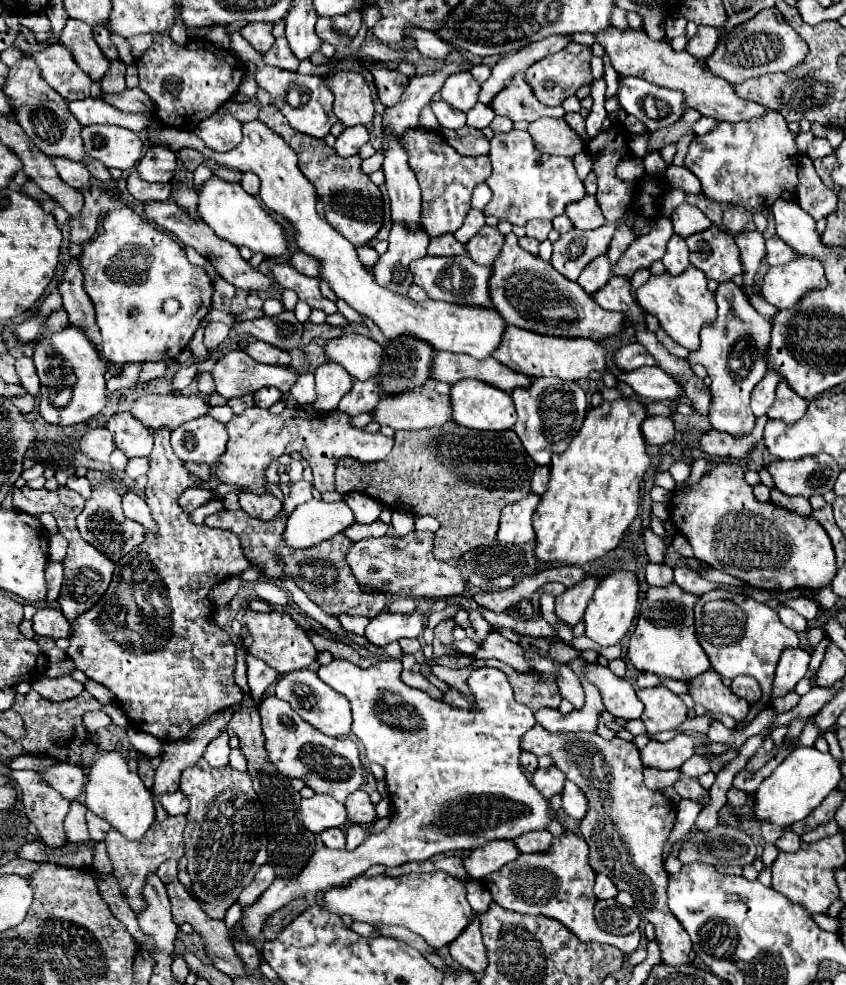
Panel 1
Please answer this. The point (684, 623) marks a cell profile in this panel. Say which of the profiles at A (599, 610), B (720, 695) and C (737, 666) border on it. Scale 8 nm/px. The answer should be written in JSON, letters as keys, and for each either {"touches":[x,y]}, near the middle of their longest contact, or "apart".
{"A":{"touches":[638,607]},"B":{"touches":[699,675]},"C":{"touches":[697,638]}}

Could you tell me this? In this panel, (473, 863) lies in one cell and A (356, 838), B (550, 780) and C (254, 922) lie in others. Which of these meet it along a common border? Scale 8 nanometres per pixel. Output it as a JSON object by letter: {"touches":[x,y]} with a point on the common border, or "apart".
{"A":"apart","B":"apart","C":{"touches":[490,842]}}

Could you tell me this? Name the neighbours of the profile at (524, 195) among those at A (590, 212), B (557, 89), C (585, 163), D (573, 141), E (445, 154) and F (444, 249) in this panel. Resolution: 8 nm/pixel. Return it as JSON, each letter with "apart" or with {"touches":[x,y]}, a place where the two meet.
{"A":{"touches":[573,202]},"B":"apart","C":{"touches":[576,171]},"D":{"touches":[542,151]},"E":{"touches":[490,166]},"F":"apart"}

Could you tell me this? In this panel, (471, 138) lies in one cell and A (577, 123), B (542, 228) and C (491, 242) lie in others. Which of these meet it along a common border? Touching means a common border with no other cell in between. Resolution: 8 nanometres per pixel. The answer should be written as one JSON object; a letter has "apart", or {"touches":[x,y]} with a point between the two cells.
{"A":"apart","B":"apart","C":"apart"}

